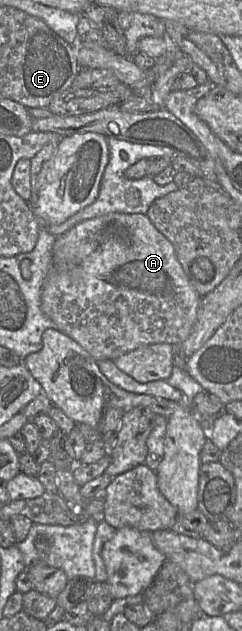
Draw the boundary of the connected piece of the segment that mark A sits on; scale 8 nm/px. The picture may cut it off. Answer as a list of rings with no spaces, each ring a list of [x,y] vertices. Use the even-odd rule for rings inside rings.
[[[113,212],[84,220],[56,238],[52,255],[52,270],[47,276],[42,290],[42,311],[57,325],[60,332],[76,341],[95,361],[114,360],[134,349],[153,343],[182,344],[189,337],[196,321],[201,296],[190,285],[172,243],[157,230],[146,214]]]

